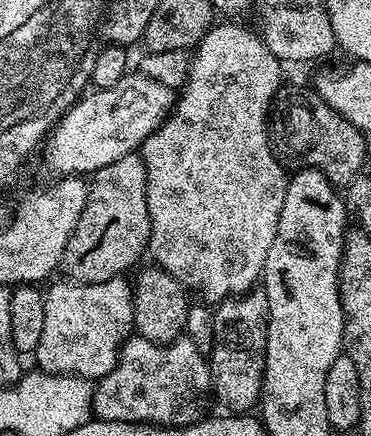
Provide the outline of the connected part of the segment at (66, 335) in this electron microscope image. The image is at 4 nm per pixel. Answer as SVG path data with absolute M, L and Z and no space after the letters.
M123 275L90 285L61 281L45 291L43 335L34 353L35 363L47 374L103 378L118 363L122 345L134 330L133 285Z

